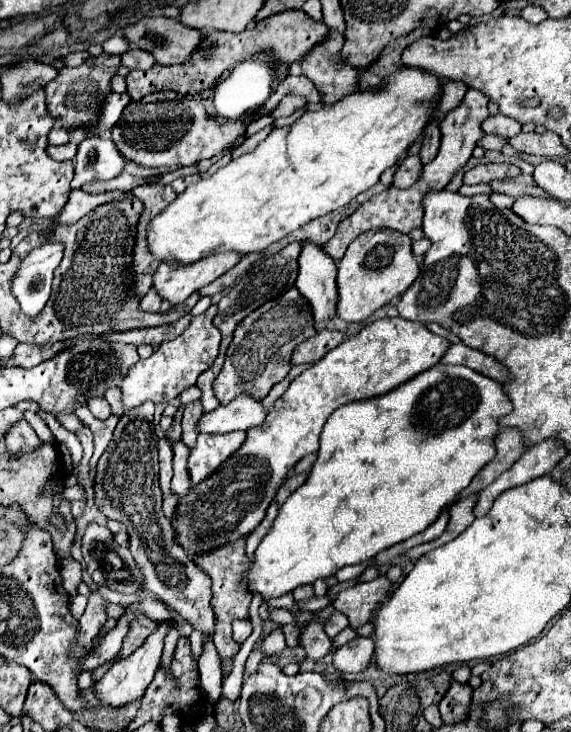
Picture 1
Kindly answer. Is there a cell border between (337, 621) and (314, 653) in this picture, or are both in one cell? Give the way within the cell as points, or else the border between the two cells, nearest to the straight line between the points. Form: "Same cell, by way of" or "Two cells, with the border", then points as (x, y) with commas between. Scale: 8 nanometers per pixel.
Two cells, with the border (332, 639), (324, 632), (322, 624), (338, 610)

